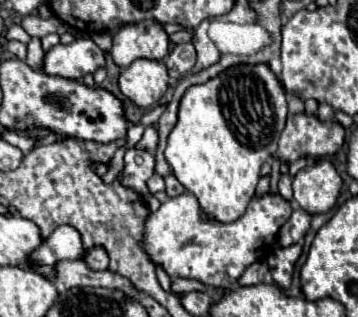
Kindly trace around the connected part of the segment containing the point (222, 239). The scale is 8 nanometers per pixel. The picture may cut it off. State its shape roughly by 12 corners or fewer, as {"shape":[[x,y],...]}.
{"shape":[[194,194],[162,202],[140,246],[172,278],[232,288],[292,206],[254,196],[220,224]]}

